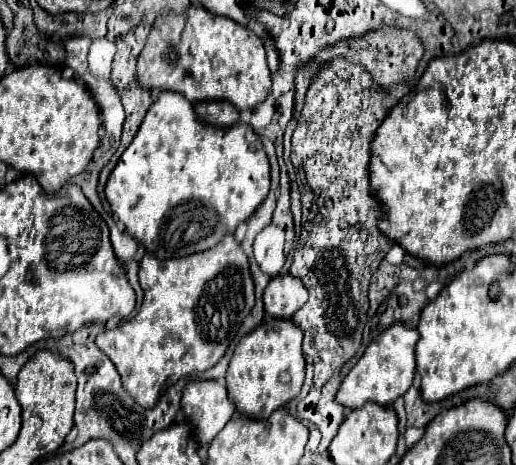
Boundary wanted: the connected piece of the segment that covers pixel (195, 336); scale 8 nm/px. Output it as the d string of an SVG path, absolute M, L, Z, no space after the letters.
M233 234L225 236L215 248L199 252L187 258L159 260L153 254L145 254L141 260L139 282L145 292L143 306L133 320L119 324L113 330L105 330L97 336L95 344L111 358L117 372L121 374L123 388L133 396L133 400L145 408L157 404L163 388L177 376L199 374L213 368L229 346L233 328L237 330L243 318L255 304L255 284L249 272L249 262L245 252Z

